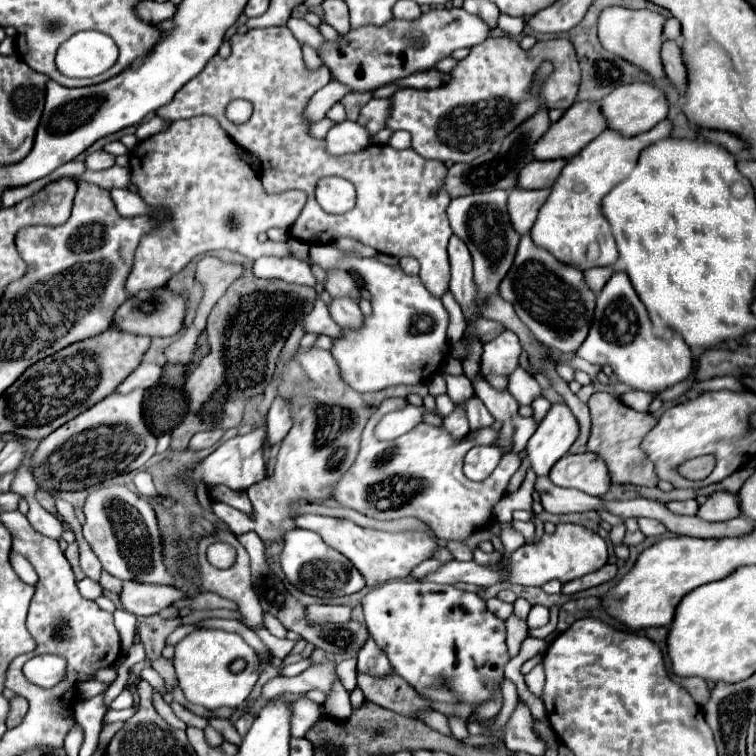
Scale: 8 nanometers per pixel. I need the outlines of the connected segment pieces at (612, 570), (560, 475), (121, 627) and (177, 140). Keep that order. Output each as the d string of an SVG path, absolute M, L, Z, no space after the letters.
M605 564L603 568L587 574L587 576L583 576L583 578L577 578L577 580L571 580L571 582L563 584L563 590L561 592L563 594L575 594L575 592L587 590L591 586L599 586L599 584L615 578L615 574L617 574L617 566L615 564Z
M593 452L563 456L551 468L549 478L555 486L575 488L591 496L603 496L611 484L603 460Z
M123 608L115 610L115 626L121 634L123 640L123 650L129 650L129 646L133 644L133 636L135 636L135 616L131 616L129 612L123 612Z
M197 116L191 120L177 120L165 132L159 132L147 140L143 140L137 150L129 154L133 184L139 188L139 196L151 206L165 206L171 210L171 218L159 216L161 226L143 236L137 250L133 270L125 282L129 298L141 290L155 290L167 284L171 276L181 272L195 256L211 252L211 250L231 250L239 252L251 260L259 258L259 252L253 250L255 240L261 232L269 228L291 230L291 224L299 218L307 196L301 190L289 190L283 194L267 194L259 180L259 174L235 154L237 144L227 136L227 132L217 124L217 120L209 116Z

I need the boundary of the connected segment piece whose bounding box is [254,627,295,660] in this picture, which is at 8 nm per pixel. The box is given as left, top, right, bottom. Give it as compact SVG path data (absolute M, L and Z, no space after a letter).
M265 627L255 628L254 632L263 641L263 643L270 649L272 655L278 659L283 660L295 645L295 640L278 639L271 635Z

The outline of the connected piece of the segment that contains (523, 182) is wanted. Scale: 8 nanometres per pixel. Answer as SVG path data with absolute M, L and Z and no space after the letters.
M533 160L519 170L515 186L523 190L551 188L563 166L565 166L565 160L547 160L547 162Z

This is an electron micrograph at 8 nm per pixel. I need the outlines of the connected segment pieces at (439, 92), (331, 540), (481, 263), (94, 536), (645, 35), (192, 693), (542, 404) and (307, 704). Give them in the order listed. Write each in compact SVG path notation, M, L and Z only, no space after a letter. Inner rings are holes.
M491 36L483 44L477 44L471 48L467 58L459 60L457 66L449 72L449 82L433 88L433 90L415 90L415 88L401 88L397 90L391 100L391 112L387 118L389 130L407 130L411 134L411 148L419 152L425 158L435 158L441 162L471 162L483 152L489 150L489 146L495 140L503 140L507 134L511 134L523 120L531 118L539 108L561 108L567 110L577 96L581 82L579 74L579 62L575 56L575 48L567 38L555 38L547 42L537 42L531 50L519 48L519 42L511 36ZM551 62L553 72L547 78L547 82L541 84L539 92L533 92L533 78L539 68L539 64Z
M317 514L297 516L295 524L297 524L297 528L317 532L327 546L331 546L333 550L347 556L347 560L351 560L351 564L355 564L355 568L361 572L361 576L365 578L365 584L369 588L385 584L389 580L407 578L417 564L421 564L427 558L433 558L433 554L439 550L435 534L423 532L423 530L383 532L383 530L375 530L375 528L357 526L351 520L339 520L339 518L317 516Z
M495 190L489 194L471 194L463 198L451 200L449 208L449 222L453 228L453 234L459 236L471 256L473 256L473 272L475 272L475 284L477 284L477 306L487 294L495 294L499 282L507 274L507 270L513 264L513 256L519 244L519 234L511 228L509 216L507 216L507 192Z
M107 486L101 490L95 490L89 494L85 506L85 524L83 524L83 538L89 542L91 550L97 554L97 558L103 564L103 570L119 580L131 580L141 584L167 584L173 586L175 580L171 572L167 572L167 566L161 558L161 532L157 514L151 506L151 502L135 492L131 492L127 486Z
M609 6L599 16L599 26L607 26L607 36L599 36L603 48L615 56L623 56L623 60L635 64L639 70L649 74L655 80L665 78L663 62L661 62L661 44L663 44L663 26L665 16L653 10L627 10L621 6Z
M201 628L191 632L175 646L173 664L185 698L191 704L199 704L209 710L241 706L259 678L259 656L255 650L239 634L225 630Z
M539 396L537 400L533 400L531 408L533 408L533 418L535 418L535 422L541 422L541 420L543 420L543 416L545 416L547 410L549 410L549 406L551 406L551 402L549 402L547 398L543 398L543 396Z
M301 696L291 704L291 734L295 738L303 738L305 732L323 716L323 710L319 704L309 700L307 696Z

